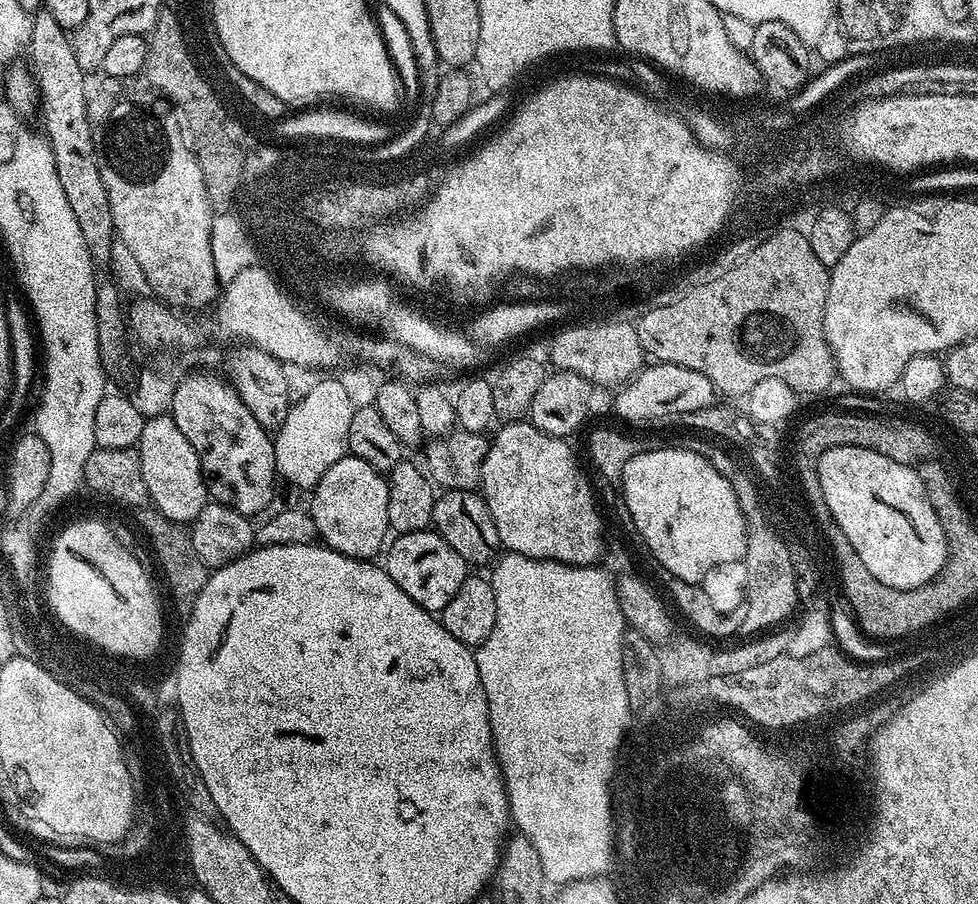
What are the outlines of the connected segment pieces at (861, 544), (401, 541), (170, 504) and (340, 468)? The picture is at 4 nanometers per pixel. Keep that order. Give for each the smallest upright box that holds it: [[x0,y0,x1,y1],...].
[[816,446,938,592],[382,530,470,614],[138,414,210,525],[310,454,390,561]]

